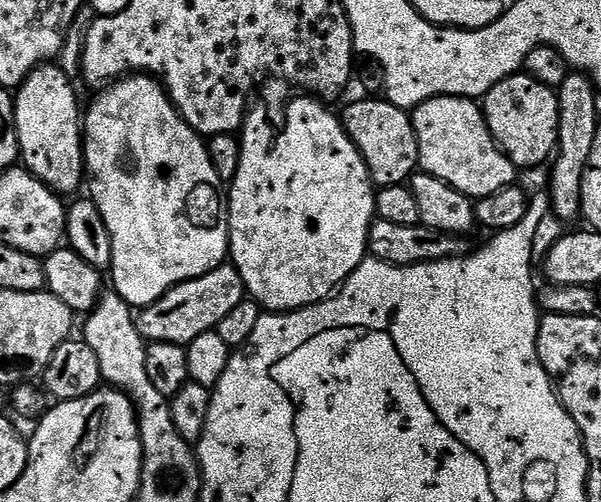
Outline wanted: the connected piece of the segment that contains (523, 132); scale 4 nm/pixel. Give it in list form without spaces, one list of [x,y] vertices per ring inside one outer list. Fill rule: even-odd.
[[[527,74],[508,76],[483,96],[482,111],[490,134],[517,169],[536,168],[548,155],[551,157],[557,151],[560,139],[560,98],[557,89],[547,88]]]

